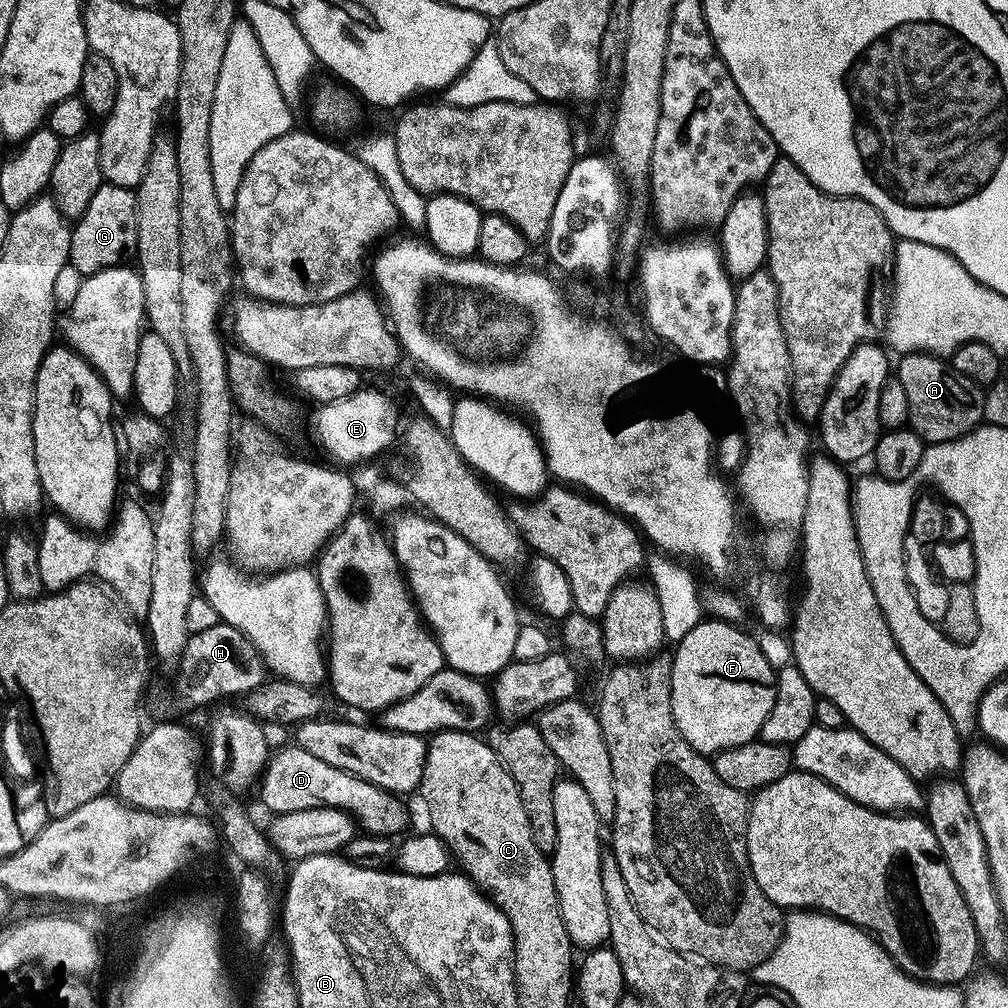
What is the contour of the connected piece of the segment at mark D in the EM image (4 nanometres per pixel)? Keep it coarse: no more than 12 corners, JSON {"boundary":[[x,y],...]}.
{"boundary":[[299,746],[271,757],[264,804],[277,817],[337,808],[380,838],[404,828],[395,795]]}

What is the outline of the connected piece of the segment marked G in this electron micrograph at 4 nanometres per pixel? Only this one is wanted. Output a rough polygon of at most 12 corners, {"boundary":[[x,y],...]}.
{"boundary":[[105,183],[75,225],[83,277],[137,251],[137,195]]}

